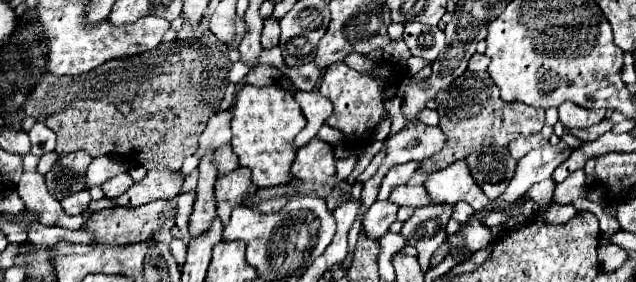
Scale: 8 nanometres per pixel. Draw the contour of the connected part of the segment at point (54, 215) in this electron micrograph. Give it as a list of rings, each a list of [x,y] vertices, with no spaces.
[[[24,171],[18,183],[18,195],[28,209],[34,209],[40,213],[40,223],[42,225],[58,225],[64,229],[80,229],[84,221],[90,217],[78,215],[78,217],[68,217],[64,211],[60,211],[60,201],[48,193],[44,185],[44,177],[38,171]]]

